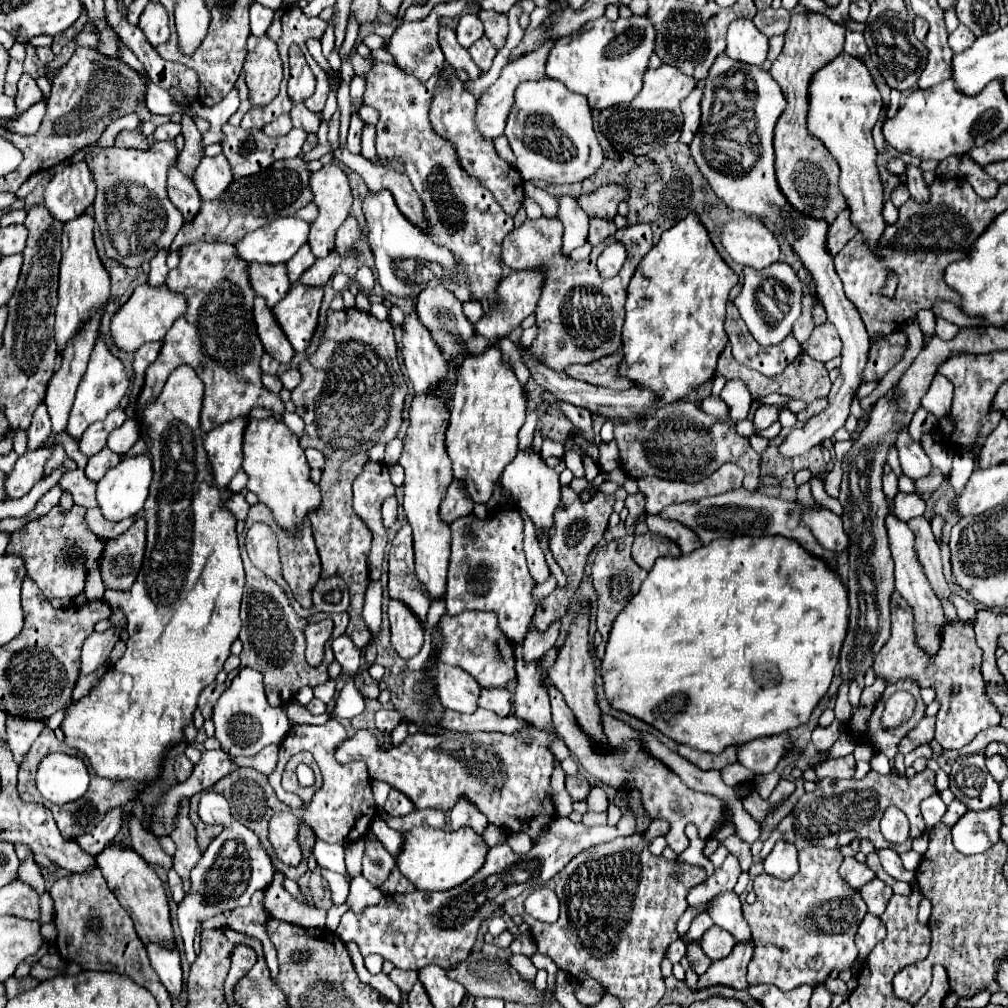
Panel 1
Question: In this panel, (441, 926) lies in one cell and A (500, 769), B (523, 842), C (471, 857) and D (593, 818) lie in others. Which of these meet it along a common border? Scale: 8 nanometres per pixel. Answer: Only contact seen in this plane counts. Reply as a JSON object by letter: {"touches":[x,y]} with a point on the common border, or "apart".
{"A":{"touches":[545,829]},"B":{"touches":[517,852]},"C":{"touches":[459,883]},"D":{"touches":[593,826]}}

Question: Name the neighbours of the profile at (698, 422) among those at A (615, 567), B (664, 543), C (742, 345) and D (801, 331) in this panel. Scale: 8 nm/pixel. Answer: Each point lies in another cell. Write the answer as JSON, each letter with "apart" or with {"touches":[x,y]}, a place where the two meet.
{"A":"apart","B":"apart","C":"apart","D":"apart"}

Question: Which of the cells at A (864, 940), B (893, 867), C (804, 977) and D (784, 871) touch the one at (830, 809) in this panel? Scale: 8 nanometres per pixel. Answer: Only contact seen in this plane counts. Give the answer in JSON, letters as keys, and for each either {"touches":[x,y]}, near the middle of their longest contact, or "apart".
{"A":"apart","B":{"touches":[891,848]},"C":{"touches":[820,847]},"D":{"touches":[784,841]}}

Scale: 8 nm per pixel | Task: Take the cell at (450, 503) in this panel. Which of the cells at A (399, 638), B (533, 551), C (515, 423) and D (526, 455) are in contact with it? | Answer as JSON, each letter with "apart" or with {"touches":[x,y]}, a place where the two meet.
{"A":"apart","B":"apart","C":{"touches":[463,491]},"D":"apart"}

